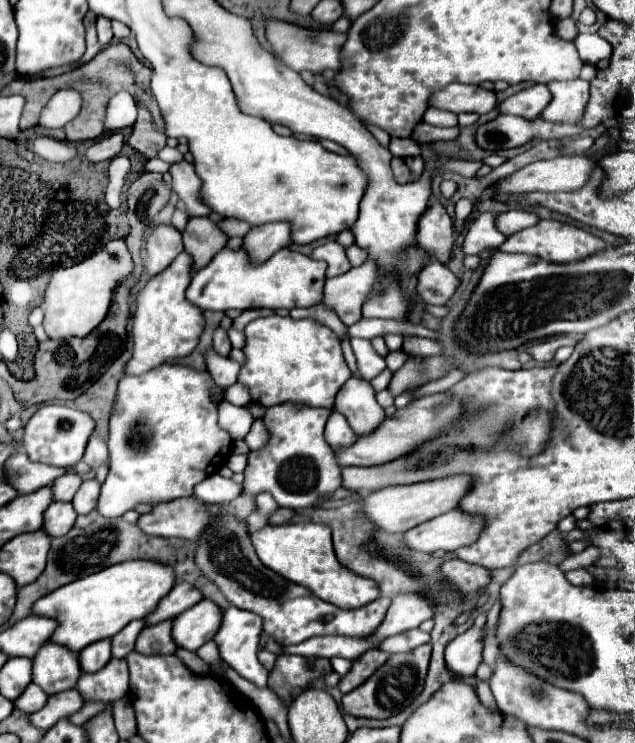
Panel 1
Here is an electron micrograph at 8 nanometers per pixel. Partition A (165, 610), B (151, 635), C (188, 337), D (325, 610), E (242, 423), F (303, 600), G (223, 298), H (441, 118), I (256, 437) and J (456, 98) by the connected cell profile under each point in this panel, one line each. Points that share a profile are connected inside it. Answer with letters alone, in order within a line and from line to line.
A
B
C
D F
E
G
H
I
J

